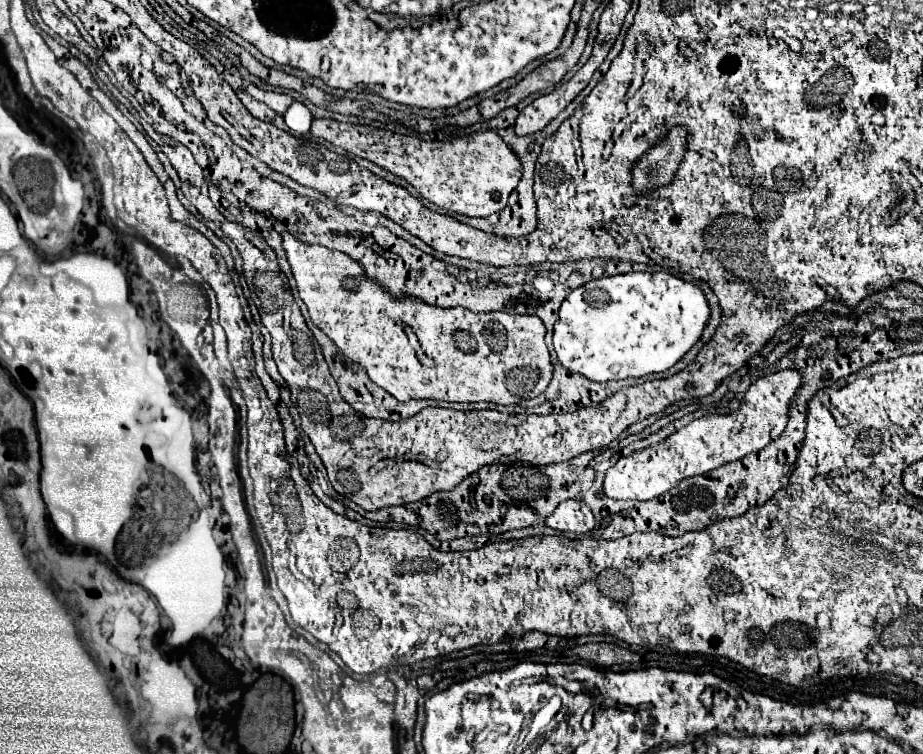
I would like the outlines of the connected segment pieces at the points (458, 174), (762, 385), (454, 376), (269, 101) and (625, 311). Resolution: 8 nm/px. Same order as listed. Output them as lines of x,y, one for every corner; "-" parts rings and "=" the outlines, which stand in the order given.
314,118
310,134
404,178
422,198
456,214
488,216
502,210
520,180
520,160
496,132
476,132
466,138
454,136
444,142
424,142
368,124
342,124
=
782,370
764,378
758,378
744,394
740,408
732,414
710,414
692,420
682,430
674,432
666,440
638,450
626,458
620,458
608,468
604,478
604,494
616,500
650,500
666,490
672,490
688,476
710,472
722,464
744,458
750,452
758,452
778,438
786,428
788,404
800,386
798,370
=
284,232
282,246
292,266
298,294
308,306
308,314
314,326
332,338
344,358
362,366
374,384
384,388
400,402
412,398
432,398
446,402
484,400
496,404
520,404
540,396
552,380
552,376
542,374
546,372
546,366
550,372
550,352
545,343
546,327
536,315
506,311
476,313
462,307
442,309
428,305
416,296
394,298
390,292
384,292
376,280
364,276
364,266
356,264
356,260
350,256
344,256
344,252
332,252
320,244
304,244
290,232
=
250,84
246,90
248,90
248,94
250,94
252,98
264,102
266,106
270,106
270,108
272,108
276,114
280,114
280,116
282,116
282,114
288,110
288,106
290,106
290,96
288,96
288,94
282,94
282,92
266,92
266,90
256,88
254,84
=
668,272
598,278
562,302
554,324
554,350
562,368
592,382
642,378
676,364
698,342
708,316
702,290

